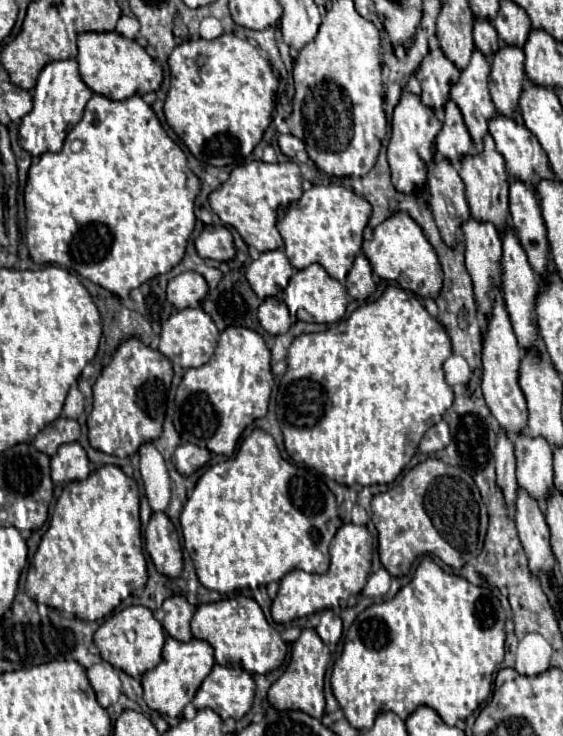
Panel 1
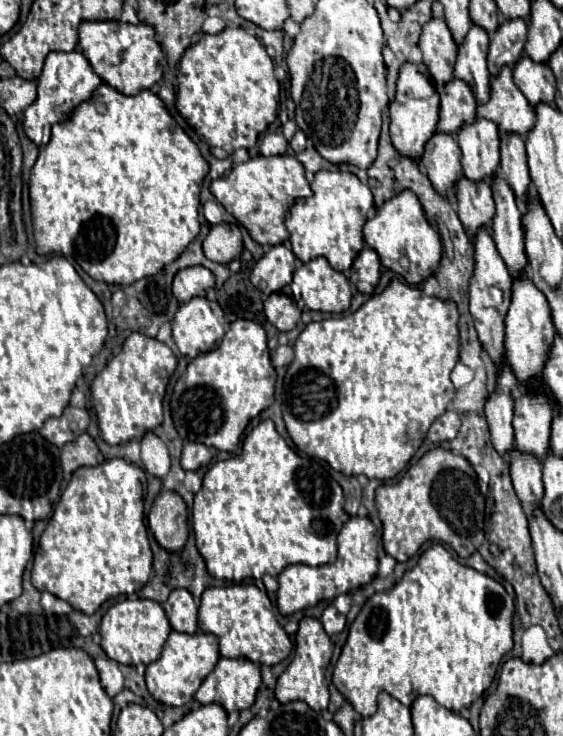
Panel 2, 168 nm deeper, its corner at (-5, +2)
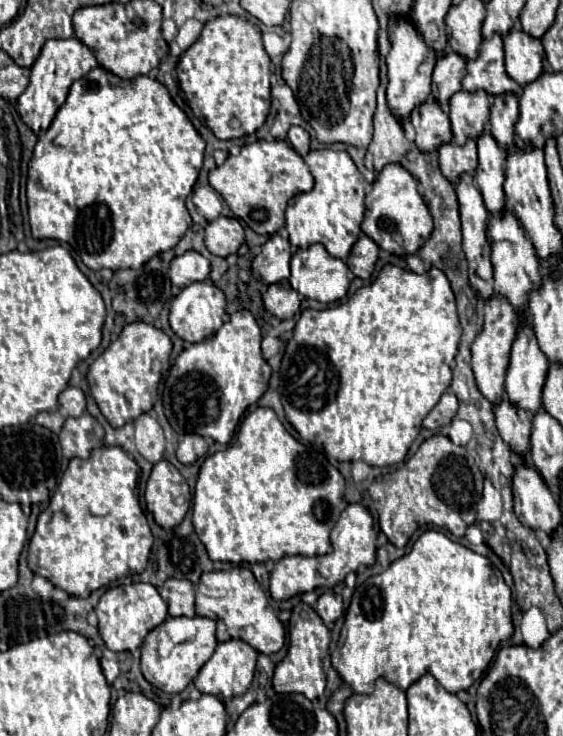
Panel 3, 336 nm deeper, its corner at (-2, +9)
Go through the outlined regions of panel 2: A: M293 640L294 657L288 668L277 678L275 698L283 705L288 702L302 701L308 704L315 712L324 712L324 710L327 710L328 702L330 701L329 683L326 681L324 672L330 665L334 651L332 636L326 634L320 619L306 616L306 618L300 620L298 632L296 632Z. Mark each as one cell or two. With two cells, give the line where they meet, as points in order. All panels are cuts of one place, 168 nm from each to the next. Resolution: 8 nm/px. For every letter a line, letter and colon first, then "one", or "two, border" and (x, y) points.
A: one

